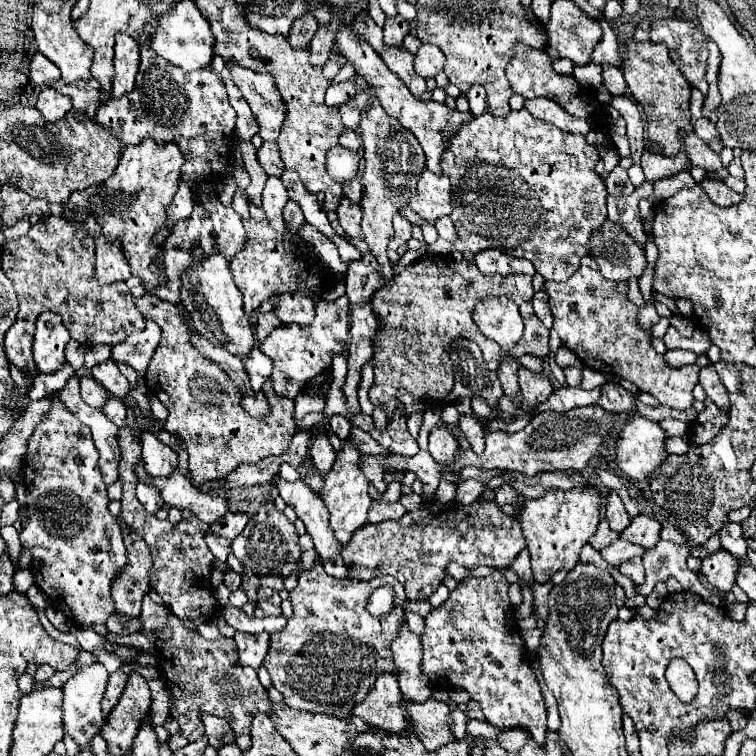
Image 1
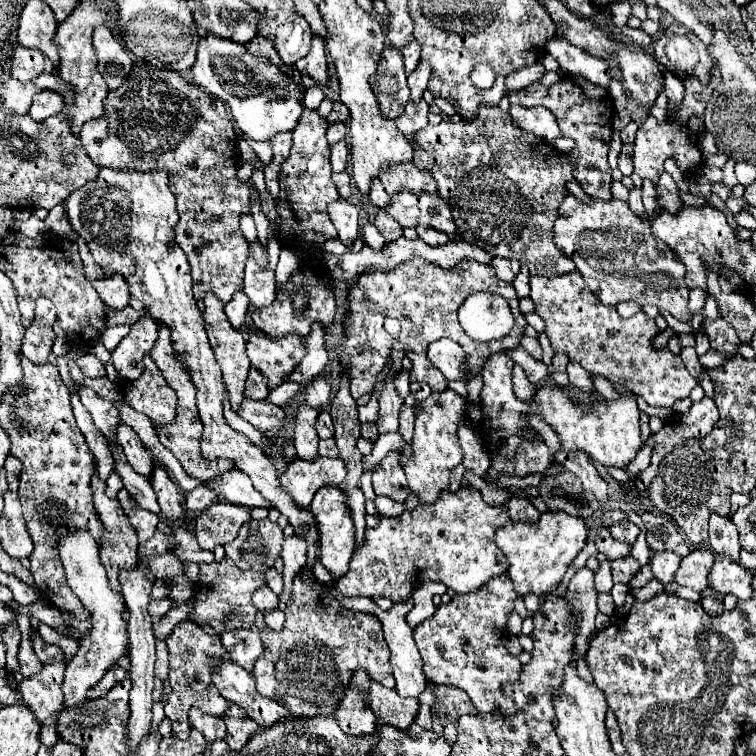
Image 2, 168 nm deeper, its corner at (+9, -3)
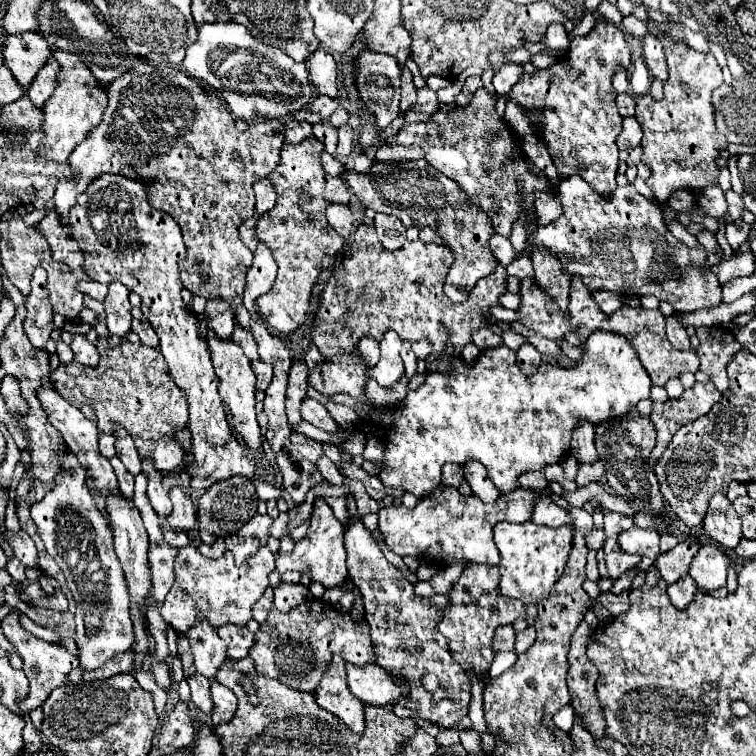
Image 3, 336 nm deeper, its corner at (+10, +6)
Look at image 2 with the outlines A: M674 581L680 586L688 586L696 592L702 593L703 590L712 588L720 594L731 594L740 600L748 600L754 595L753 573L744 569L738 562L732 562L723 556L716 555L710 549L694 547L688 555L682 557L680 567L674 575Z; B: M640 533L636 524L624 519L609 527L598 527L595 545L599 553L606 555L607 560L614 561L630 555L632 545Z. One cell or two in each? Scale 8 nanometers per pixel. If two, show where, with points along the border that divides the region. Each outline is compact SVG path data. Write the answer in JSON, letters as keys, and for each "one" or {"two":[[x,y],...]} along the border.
{"A":{"two":[[716,555],[709,570],[709,586]]},"B":{"two":[[609,527],[609,533],[617,541],[623,541],[631,545]]}}

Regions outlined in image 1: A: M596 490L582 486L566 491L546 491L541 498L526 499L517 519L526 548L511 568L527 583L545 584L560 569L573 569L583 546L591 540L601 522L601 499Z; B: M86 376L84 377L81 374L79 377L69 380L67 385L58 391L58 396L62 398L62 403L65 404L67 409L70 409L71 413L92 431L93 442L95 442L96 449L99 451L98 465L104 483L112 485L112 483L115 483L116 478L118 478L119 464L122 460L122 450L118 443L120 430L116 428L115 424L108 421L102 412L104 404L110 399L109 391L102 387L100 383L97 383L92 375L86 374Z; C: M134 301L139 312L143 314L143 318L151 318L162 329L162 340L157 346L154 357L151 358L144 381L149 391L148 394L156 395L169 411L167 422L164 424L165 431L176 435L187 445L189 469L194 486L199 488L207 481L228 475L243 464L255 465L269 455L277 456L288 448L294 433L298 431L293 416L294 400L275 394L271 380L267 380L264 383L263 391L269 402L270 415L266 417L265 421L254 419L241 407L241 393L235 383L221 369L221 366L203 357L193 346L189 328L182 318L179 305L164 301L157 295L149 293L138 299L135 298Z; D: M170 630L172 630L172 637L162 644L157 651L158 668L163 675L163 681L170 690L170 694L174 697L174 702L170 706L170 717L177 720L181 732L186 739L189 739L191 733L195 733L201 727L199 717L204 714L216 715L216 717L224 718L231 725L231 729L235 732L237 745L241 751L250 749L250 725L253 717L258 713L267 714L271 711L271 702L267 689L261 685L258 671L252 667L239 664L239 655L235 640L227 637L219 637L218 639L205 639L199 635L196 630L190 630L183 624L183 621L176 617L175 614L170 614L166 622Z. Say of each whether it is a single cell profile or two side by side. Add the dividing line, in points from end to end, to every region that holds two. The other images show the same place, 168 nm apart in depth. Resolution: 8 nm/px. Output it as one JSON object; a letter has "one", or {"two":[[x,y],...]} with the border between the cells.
{"A":{"two":[[526,548],[531,578],[534,581]]},"B":{"two":[[79,377],[80,396],[90,406],[101,410]]},"C":"one","D":"one"}

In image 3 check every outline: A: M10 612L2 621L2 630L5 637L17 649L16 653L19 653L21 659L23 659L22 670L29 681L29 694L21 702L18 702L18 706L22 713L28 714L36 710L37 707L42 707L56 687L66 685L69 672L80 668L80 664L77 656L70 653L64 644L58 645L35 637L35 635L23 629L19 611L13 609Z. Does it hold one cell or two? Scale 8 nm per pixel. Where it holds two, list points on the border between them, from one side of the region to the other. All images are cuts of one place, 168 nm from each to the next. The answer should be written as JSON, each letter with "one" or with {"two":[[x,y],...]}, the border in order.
{"A":"one"}

